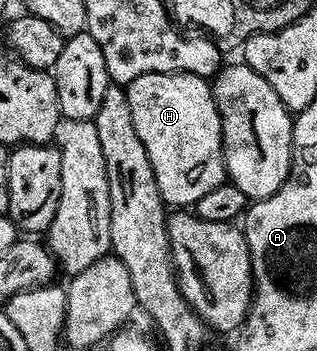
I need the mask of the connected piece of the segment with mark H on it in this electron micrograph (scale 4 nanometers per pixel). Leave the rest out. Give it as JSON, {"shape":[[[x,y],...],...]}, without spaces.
{"shape":[[[187,72],[140,74],[140,78],[125,85],[125,90],[136,134],[140,134],[140,142],[144,142],[148,162],[152,162],[152,170],[156,174],[156,186],[160,186],[160,194],[167,205],[193,206],[204,194],[227,183],[226,163],[222,153],[222,123],[214,101],[214,89],[207,77]]]}

